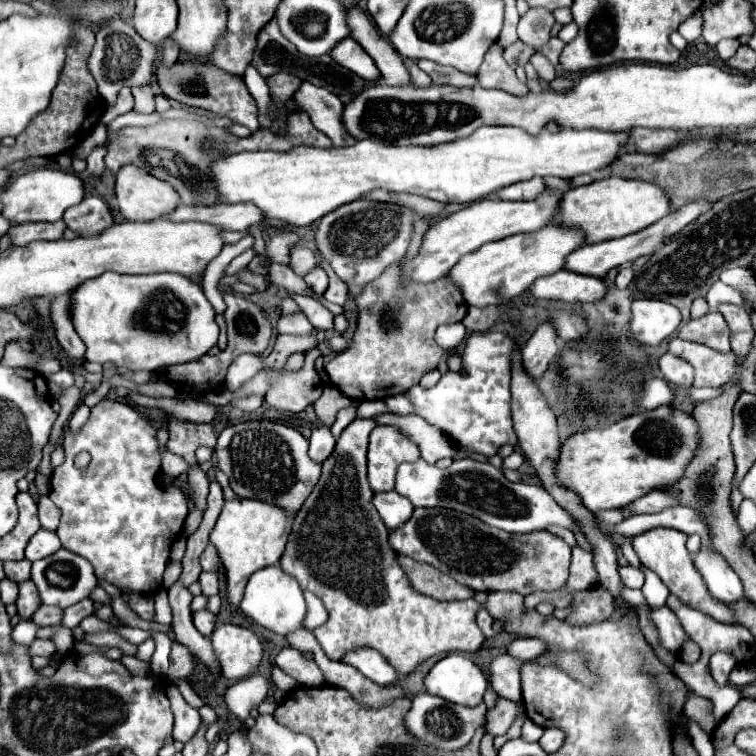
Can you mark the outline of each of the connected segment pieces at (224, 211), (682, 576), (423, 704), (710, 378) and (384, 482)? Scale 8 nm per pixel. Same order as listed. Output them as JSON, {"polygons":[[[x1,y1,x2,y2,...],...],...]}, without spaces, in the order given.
{"polygons":[[[179,204,171,214,167,214,173,222,205,222,211,226,219,226,221,230,245,232,251,224,259,224,263,214,253,204,219,204,219,206,183,206]],[[655,528,655,530,649,530,647,534,639,534,633,540,633,548,635,548,641,564,645,568,649,568,651,572,655,572,661,578,661,582,669,588,669,592,675,594,681,602,687,602,687,606,691,606,695,610,703,610,703,614,711,614,711,618,719,618,719,622,735,624,735,612,729,608,729,604,711,598,701,574,693,566,693,560,685,548,685,542,687,542,687,536,679,530]],[[421,692,411,700,411,708,405,714,403,724,405,724,407,734,411,734,411,738,415,738,417,742,423,742,427,748,461,750,471,742,475,730,485,726,485,720,487,720,485,714,487,714,485,704,479,704,475,708,467,708,467,706,447,702,447,700,433,696,429,692]],[[673,338,669,342,669,352,685,358,695,368,695,386,721,386,735,376,737,358,733,352,717,352,697,342,687,342]],[[375,426,369,436,367,480,373,492,387,492,395,486,397,468,403,462,417,462,419,446,395,426]]]}

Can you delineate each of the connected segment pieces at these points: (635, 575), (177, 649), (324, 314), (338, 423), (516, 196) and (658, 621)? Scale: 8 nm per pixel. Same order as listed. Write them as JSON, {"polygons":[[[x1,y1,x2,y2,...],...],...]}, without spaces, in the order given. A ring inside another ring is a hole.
{"polygons":[[[625,566,625,568,619,568,619,574,621,574,621,580,627,588,641,588,643,586,643,572,639,568,633,568,633,566]],[[175,642,173,644,173,650,171,650,171,656,169,656,169,678,171,680,179,680,179,678,189,678,193,672,195,672,195,658,193,654,189,654,189,650]],[[295,296,295,302,299,304,299,308,303,310,303,314,309,318,309,322,317,330,329,330,329,328,333,328,333,314,325,306,321,306,317,300,313,300,309,296]],[[355,401,355,404,353,404,353,406,341,410,337,414,336,421,333,424,333,426,331,426,331,428,332,429,340,428,342,430,344,426,348,426,354,420,358,406,359,406,359,403]],[[531,178,531,180,523,180,523,182,515,182,507,188,501,188,497,192,497,196,501,200,531,200,537,198,539,194,543,194,545,190,545,182,543,178]],[[659,608,651,612,651,620,659,630,659,640,669,652,679,652,681,644,687,640,687,634,683,632,677,616,667,608]]]}

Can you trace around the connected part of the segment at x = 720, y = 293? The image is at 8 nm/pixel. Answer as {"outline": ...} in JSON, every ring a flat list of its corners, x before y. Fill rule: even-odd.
{"outline":[[715,282,711,290,707,292,707,304,709,304,709,310,717,310,719,304,741,304,743,306,743,298,731,286,725,286,723,282]]}

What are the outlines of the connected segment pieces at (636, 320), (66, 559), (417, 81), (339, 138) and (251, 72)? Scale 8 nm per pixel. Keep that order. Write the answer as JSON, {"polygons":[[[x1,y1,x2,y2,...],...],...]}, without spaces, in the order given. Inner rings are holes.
{"polygons":[[[635,300,631,308,631,332,639,342,649,346,657,346,669,338,681,324,679,310,663,300]],[[65,548,57,550,55,554,51,554,43,560,37,560,31,570,31,580,35,582,35,586,39,590,41,602,59,606,59,608,67,608,71,604,77,604,77,602,89,598,93,588,97,586,93,566,85,558,73,554],[47,570,53,570,53,572,59,572,61,576,65,576,67,586,51,584,47,578]],[[411,64,407,70,409,70,411,82,413,82,415,86,425,86,425,84,429,86,429,84,431,84,431,78,427,78,427,74,425,74,423,70,419,70,415,64]],[[301,82,301,86,293,94,293,102,299,106,299,110,309,114,317,130,331,138,335,148,351,146,355,142,355,138,351,138,341,124,343,102,329,90,319,88,311,82]],[[249,66,243,74,243,80,251,92,251,96,257,102,259,108,259,124,261,128,269,128,271,126,271,118,269,118,269,104,271,104,271,94,269,94,269,86,265,82,265,78,253,68]]]}

